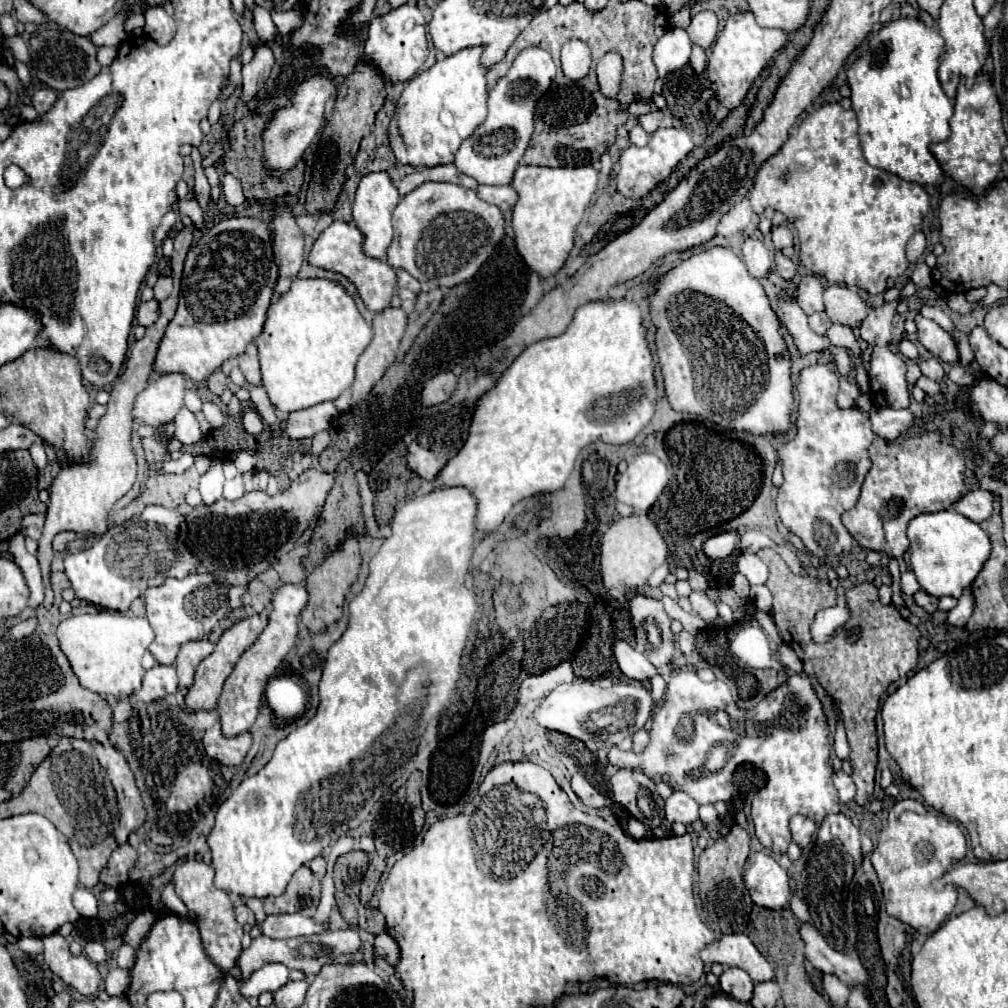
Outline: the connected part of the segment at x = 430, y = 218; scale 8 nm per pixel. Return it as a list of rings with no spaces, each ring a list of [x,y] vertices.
[[[425,182],[419,188],[411,190],[407,196],[403,196],[393,212],[393,230],[395,238],[387,250],[387,264],[393,268],[407,270],[413,278],[421,282],[433,280],[437,286],[447,288],[471,280],[479,266],[489,258],[493,248],[505,236],[503,214],[497,206],[479,200],[473,190],[447,182]]]

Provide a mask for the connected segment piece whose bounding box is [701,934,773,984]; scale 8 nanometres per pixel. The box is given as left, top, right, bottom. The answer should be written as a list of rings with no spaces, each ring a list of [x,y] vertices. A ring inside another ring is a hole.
[[[727,934],[717,940],[717,944],[709,944],[701,950],[701,960],[705,964],[723,964],[729,968],[745,970],[755,984],[773,980],[771,964],[761,956],[755,944],[745,934]]]

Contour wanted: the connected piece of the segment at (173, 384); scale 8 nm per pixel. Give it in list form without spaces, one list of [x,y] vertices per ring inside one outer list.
[[[155,374],[147,388],[137,396],[133,416],[149,426],[169,422],[183,408],[185,390],[185,374]]]

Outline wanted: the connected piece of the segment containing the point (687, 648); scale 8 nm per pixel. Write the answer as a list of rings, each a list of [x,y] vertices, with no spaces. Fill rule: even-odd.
[[[683,630],[683,632],[679,634],[679,648],[681,648],[683,654],[691,654],[691,652],[695,650],[695,636],[693,636],[691,632]]]

